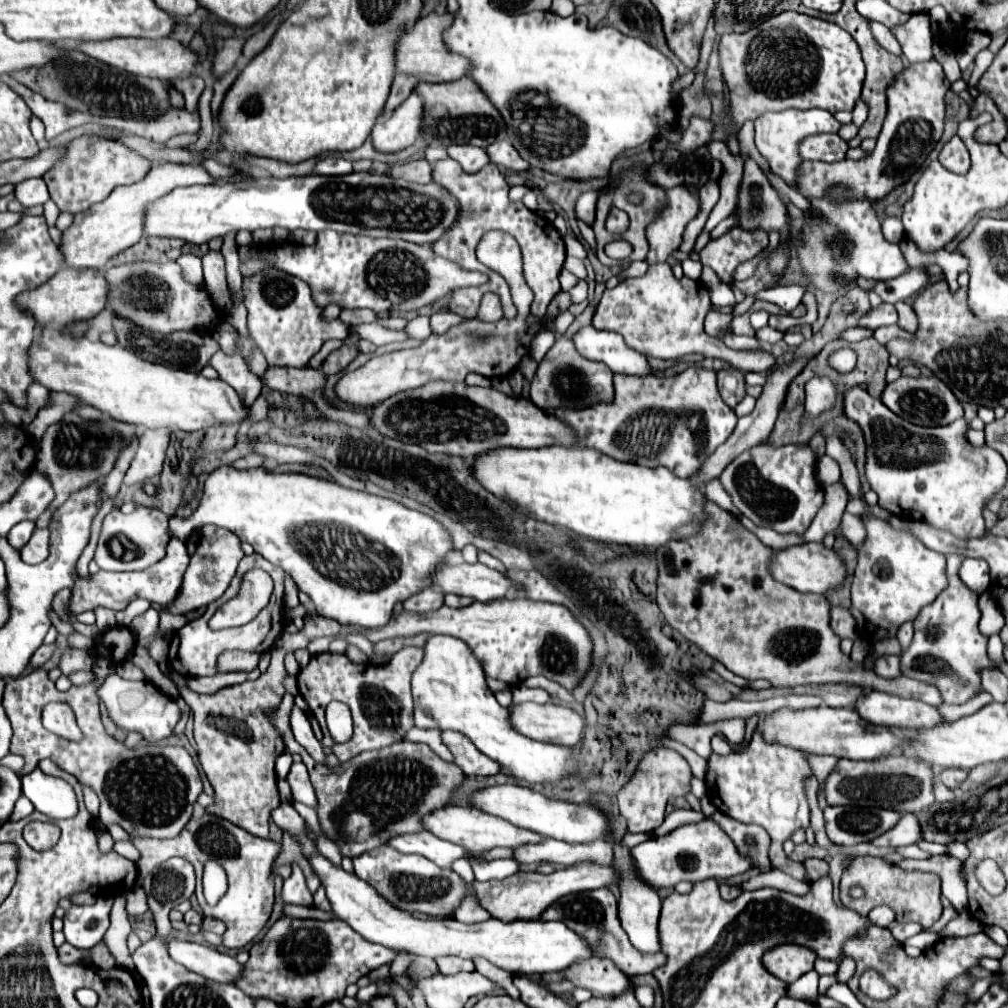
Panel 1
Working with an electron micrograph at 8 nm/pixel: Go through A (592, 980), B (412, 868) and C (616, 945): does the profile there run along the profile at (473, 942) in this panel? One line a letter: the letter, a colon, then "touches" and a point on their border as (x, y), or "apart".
A: touches (577, 962)
B: touches (382, 896)
C: touches (572, 930)

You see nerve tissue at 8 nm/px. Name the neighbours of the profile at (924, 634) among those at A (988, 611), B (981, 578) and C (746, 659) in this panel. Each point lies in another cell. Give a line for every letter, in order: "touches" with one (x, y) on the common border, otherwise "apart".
A: touches (979, 618)
B: touches (964, 583)
C: touches (926, 682)

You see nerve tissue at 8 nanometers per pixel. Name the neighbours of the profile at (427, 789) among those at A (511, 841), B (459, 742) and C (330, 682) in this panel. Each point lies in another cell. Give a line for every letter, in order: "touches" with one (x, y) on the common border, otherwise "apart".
A: touches (432, 812)
B: touches (460, 768)
C: touches (372, 750)

